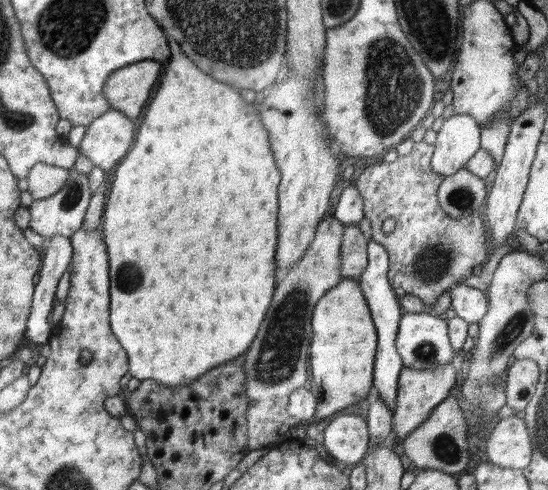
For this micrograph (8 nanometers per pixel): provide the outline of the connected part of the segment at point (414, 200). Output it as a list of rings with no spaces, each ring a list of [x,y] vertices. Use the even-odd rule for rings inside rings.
[[[415,142],[413,149],[405,156],[398,156],[394,162],[378,160],[377,164],[366,167],[363,173],[353,182],[363,199],[363,212],[370,219],[372,241],[380,243],[389,255],[388,277],[393,288],[402,287],[405,293],[419,297],[426,305],[438,304],[439,297],[463,279],[469,278],[476,265],[484,264],[490,255],[490,241],[482,211],[473,211],[468,217],[453,219],[446,215],[437,200],[438,186],[444,176],[434,173],[431,168],[431,157],[435,144]],[[388,217],[396,221],[392,232],[384,234],[382,223]]]

